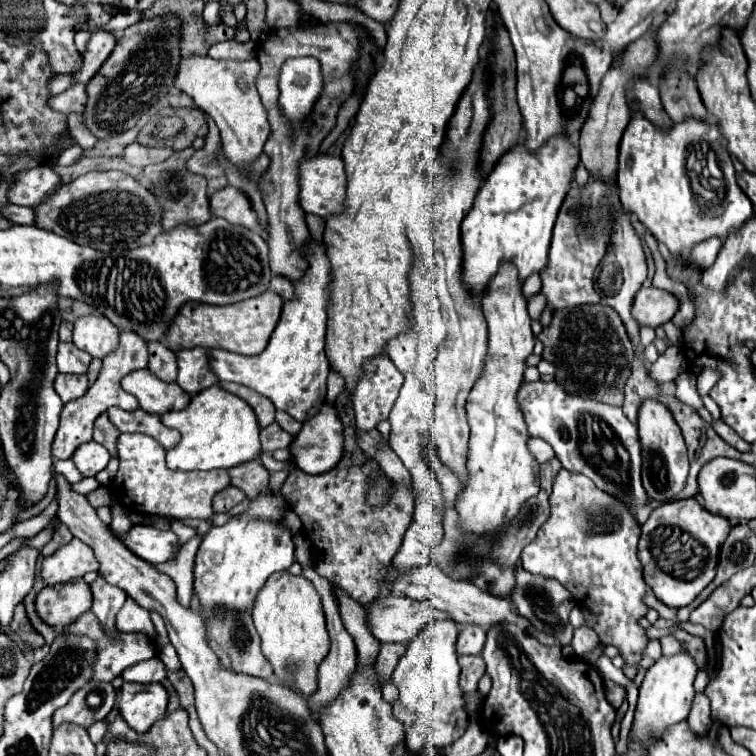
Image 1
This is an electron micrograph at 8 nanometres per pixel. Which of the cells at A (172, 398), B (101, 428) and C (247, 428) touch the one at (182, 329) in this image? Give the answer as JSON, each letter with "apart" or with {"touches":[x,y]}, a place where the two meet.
{"A":"apart","B":"apart","C":"apart"}

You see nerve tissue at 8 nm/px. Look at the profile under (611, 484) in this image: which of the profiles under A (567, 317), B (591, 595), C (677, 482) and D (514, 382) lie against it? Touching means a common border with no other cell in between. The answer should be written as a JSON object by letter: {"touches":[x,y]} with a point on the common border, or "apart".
{"A":{"touches":[586,396]},"B":{"touches":[601,490]},"C":{"touches":[641,461]},"D":{"touches":[521,411]}}

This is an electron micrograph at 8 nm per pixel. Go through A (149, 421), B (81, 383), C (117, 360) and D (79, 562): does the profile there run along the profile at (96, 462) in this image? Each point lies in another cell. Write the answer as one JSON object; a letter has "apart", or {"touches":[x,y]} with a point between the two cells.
{"A":"apart","B":"apart","C":{"touches":[79,445]},"D":"apart"}

